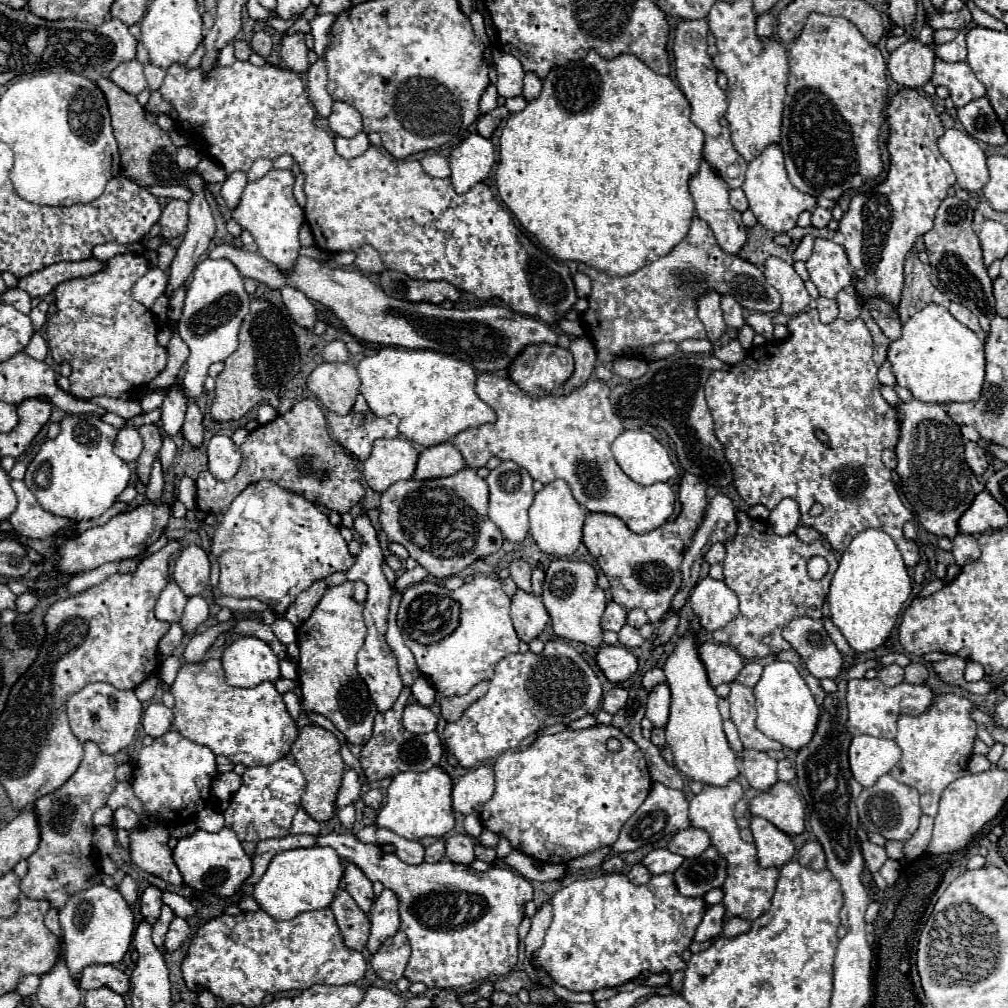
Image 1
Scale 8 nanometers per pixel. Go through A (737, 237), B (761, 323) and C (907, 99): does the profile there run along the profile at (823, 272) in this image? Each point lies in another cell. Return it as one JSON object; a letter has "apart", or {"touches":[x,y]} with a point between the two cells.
{"A":"apart","B":"apart","C":{"touches":[849,264]}}

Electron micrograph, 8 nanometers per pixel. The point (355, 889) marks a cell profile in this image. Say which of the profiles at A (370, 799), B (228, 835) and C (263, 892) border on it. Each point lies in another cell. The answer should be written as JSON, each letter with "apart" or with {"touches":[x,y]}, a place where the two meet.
{"A":"apart","B":"apart","C":{"touches":[343,868]}}

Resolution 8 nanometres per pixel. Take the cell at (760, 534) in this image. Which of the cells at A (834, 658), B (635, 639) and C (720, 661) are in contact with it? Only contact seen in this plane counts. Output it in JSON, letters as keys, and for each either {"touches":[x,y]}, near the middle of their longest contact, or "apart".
{"A":{"touches":[790,621]},"B":"apart","C":{"touches":[732,647]}}

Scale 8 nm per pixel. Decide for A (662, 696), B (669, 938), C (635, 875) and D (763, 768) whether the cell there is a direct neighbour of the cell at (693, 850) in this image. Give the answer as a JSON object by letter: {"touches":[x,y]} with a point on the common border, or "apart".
{"A":"apart","B":"apart","C":"apart","D":"apart"}

